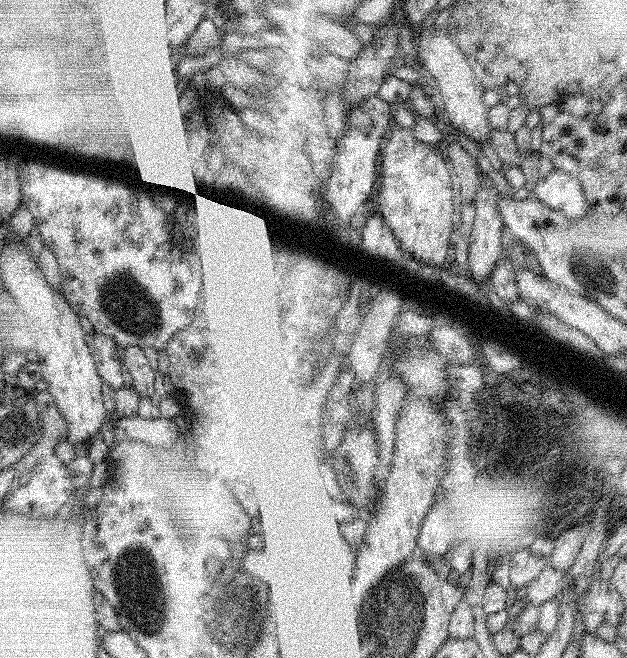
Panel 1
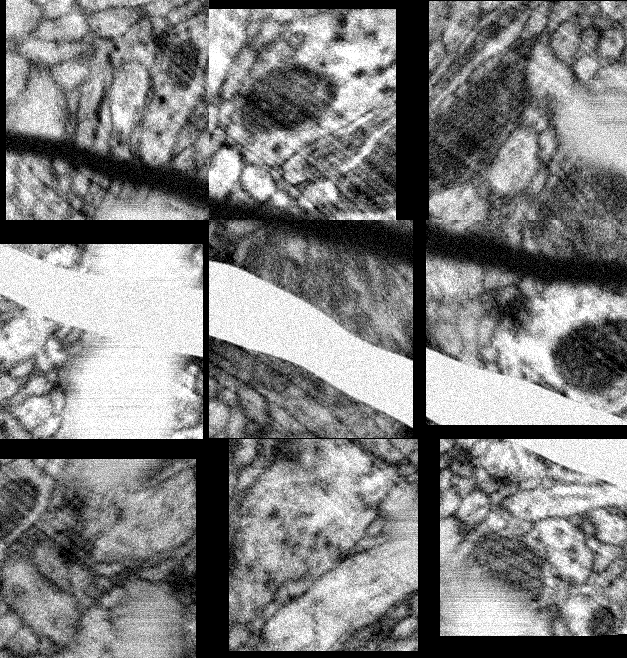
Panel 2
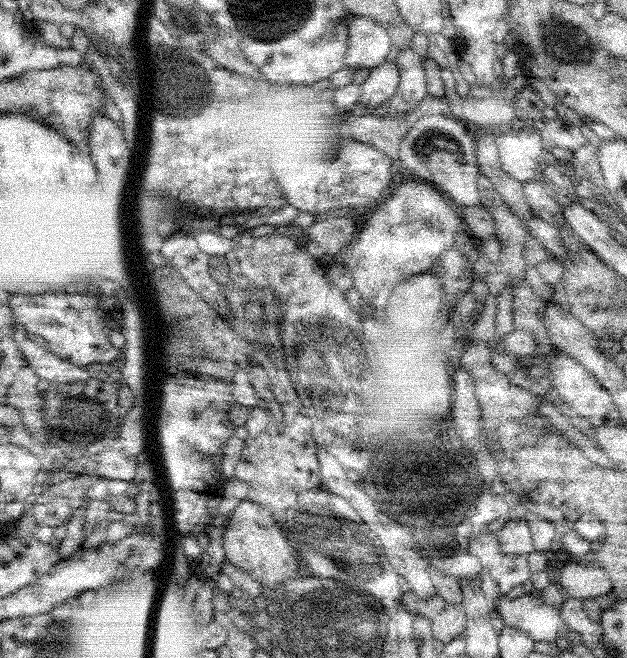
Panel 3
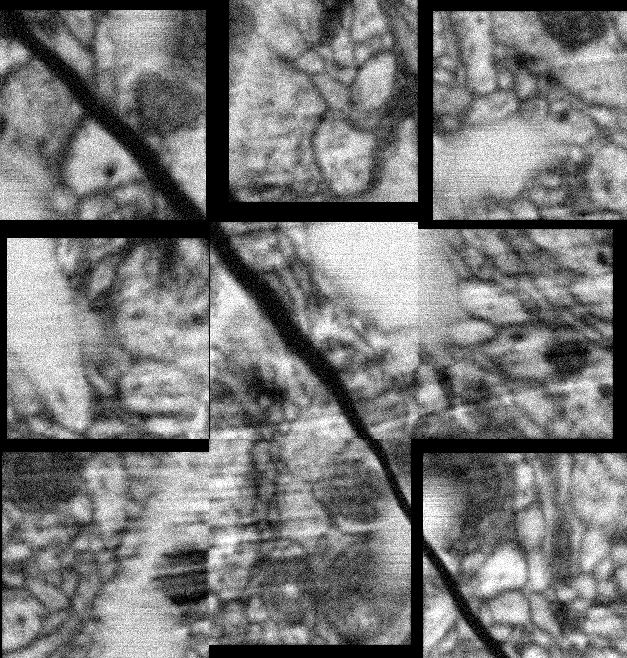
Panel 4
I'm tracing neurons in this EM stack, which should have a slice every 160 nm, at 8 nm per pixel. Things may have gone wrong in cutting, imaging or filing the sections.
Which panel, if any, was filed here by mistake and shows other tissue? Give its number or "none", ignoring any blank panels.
none

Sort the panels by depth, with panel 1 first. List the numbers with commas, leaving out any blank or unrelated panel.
1, 2, 4, 3

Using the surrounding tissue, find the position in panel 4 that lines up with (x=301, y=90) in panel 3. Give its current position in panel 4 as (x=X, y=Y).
(x=328, y=67)

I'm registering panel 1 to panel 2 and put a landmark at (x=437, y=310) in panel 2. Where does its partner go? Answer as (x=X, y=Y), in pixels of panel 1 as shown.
(x=201, y=435)

